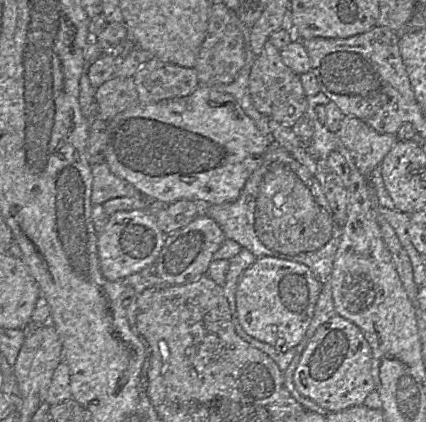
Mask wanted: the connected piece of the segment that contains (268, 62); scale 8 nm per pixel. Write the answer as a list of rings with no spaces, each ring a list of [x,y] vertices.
[[[270,40],[256,56],[249,75],[249,92],[255,108],[269,119],[286,127],[293,127],[305,115],[308,97],[303,89],[300,75],[287,67],[278,50]]]

